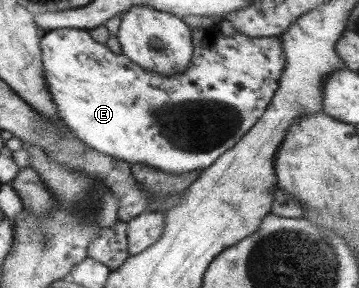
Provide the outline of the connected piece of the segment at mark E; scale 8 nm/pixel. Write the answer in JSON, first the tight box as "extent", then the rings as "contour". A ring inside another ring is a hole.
{"extent":[39,28,285,175],"contour":[[[60,28],[41,33],[39,41],[39,49],[41,54],[41,71],[42,78],[47,88],[50,100],[54,103],[57,115],[60,121],[64,123],[71,135],[84,143],[88,148],[99,152],[101,155],[110,155],[114,159],[118,159],[128,163],[142,163],[146,167],[154,167],[157,171],[172,173],[179,175],[192,171],[202,171],[217,156],[220,156],[225,150],[232,148],[246,134],[249,128],[260,116],[264,114],[265,108],[269,106],[269,101],[277,89],[277,84],[284,68],[285,56],[281,50],[280,36],[252,38],[240,33],[233,33],[232,36],[224,36],[218,30],[203,29],[191,30],[192,56],[183,73],[170,76],[162,76],[145,71],[141,66],[128,60],[121,52],[113,53],[105,44],[98,44],[88,31],[82,31],[74,28]]]}

